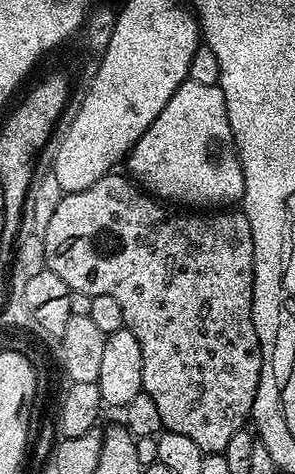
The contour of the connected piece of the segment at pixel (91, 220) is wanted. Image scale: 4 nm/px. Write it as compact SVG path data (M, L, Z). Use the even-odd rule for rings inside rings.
M110 173L105 175L99 181L95 181L95 185L91 185L82 191L70 191L62 194L59 201L59 209L55 209L55 214L52 215L49 228L47 229L45 266L48 270L59 273L59 277L63 277L63 281L67 281L70 292L92 296L110 295L111 297L115 297L115 301L119 301L119 305L123 309L124 330L135 333L135 341L139 341L139 349L143 353L143 385L141 386L141 390L147 392L151 397L151 401L155 401L156 407L159 408L162 428L167 431L174 431L175 433L183 433L183 437L191 437L191 441L195 441L195 445L199 445L199 449L206 453L224 452L227 441L231 441L231 437L235 437L235 433L242 430L246 426L247 420L252 416L255 389L259 385L259 373L261 372L261 346L259 345L259 337L255 333L255 325L251 321L251 301L253 300L253 234L251 233L251 225L247 221L244 210L241 209L221 209L216 213L189 213L193 215L184 215L181 212L184 210L170 209L164 202L158 201L148 191L138 186L132 178L126 177L124 174L122 174L123 176L117 174Z

